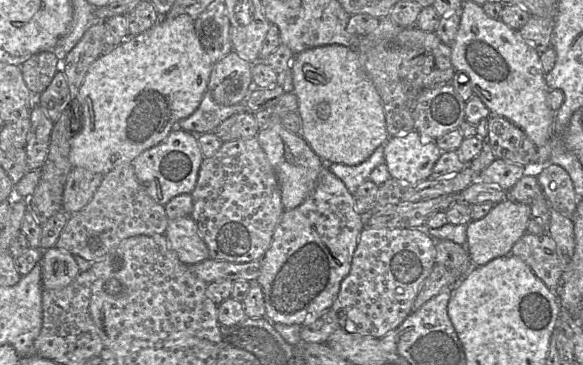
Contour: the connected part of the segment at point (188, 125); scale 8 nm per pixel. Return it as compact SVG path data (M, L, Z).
M207 90L198 108L187 118L180 120L177 127L194 135L211 132L228 117L249 111L246 104L241 102L231 106L217 104Z

